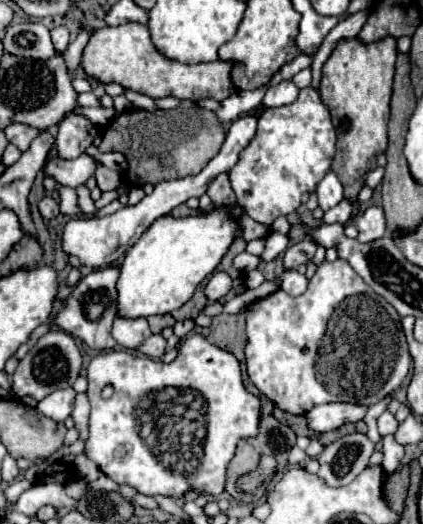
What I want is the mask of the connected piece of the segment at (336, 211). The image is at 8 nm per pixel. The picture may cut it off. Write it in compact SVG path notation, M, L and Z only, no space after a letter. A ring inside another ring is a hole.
M347 200L339 202L337 206L329 208L323 216L323 222L327 224L333 224L333 222L339 222L339 224L347 224L347 220L351 218L351 204Z

